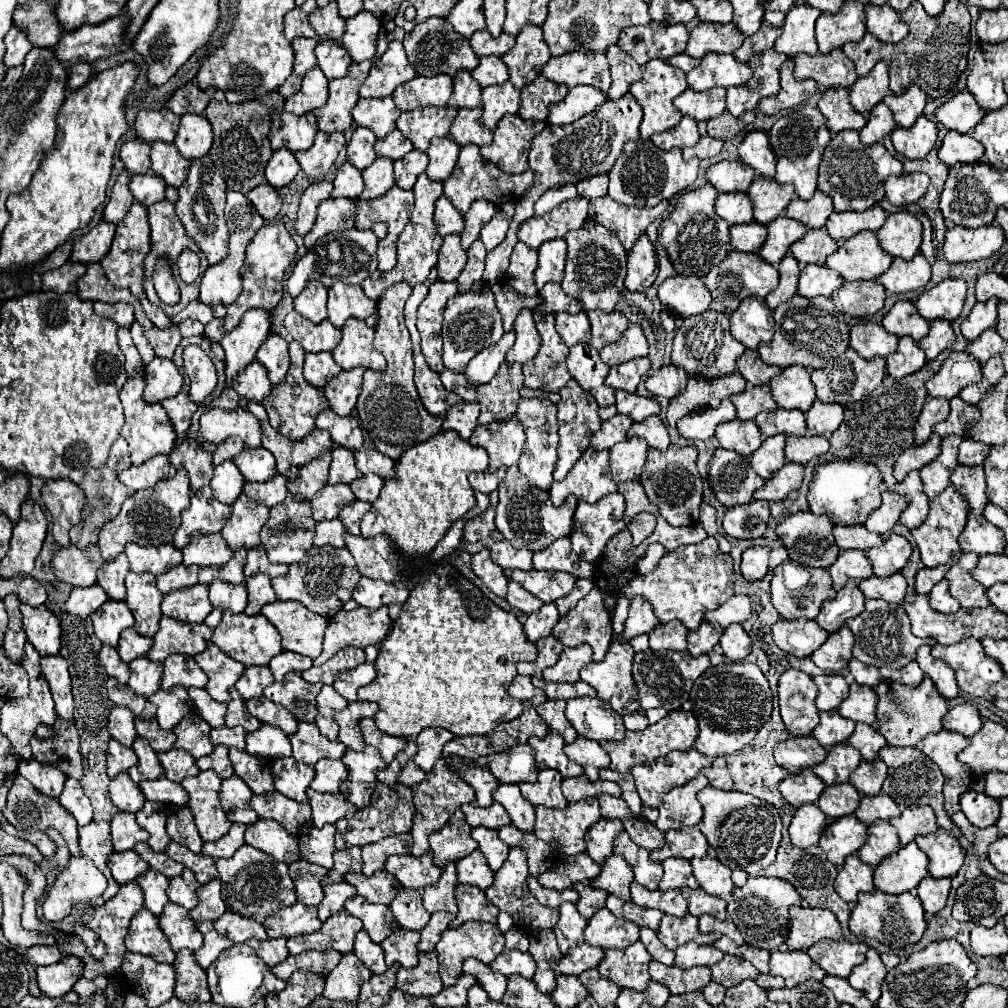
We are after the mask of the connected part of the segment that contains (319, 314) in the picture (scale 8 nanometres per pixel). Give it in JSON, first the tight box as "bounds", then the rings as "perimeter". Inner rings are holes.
{"bounds":[293,281,327,323],"perimeter":[[[313,281],[301,291],[293,305],[311,323],[321,323],[327,319],[327,289],[319,281]]]}

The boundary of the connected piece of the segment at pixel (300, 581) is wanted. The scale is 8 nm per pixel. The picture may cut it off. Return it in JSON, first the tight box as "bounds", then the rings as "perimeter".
{"bounds":[271,545,361,619],"perimeter":[[[325,545],[325,547],[309,549],[301,563],[289,565],[289,573],[285,577],[273,579],[271,585],[277,593],[277,599],[299,601],[299,603],[307,605],[309,611],[331,619],[351,599],[351,593],[359,579],[361,579],[361,573],[357,571],[357,565],[355,565],[351,553],[345,547],[337,549],[331,545]]]}

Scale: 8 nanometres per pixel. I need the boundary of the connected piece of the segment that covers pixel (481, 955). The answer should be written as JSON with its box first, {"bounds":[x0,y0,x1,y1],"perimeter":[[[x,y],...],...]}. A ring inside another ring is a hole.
{"bounds":[437,921,503,985],"perimeter":[[[467,921],[457,929],[447,929],[441,935],[441,941],[437,943],[437,953],[439,953],[439,973],[445,985],[455,985],[457,979],[463,975],[461,967],[463,961],[467,957],[475,957],[483,963],[491,963],[495,957],[499,957],[499,953],[503,953],[503,933],[497,929],[497,925],[489,925],[489,923],[481,923],[481,921]]]}

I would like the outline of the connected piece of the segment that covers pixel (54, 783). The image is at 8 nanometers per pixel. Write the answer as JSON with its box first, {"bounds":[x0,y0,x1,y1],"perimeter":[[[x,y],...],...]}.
{"bounds":[17,759,65,799],"perimeter":[[[27,759],[21,761],[17,767],[19,775],[23,775],[25,779],[29,779],[29,783],[43,795],[57,799],[61,795],[63,783],[65,783],[65,773],[61,773],[57,767],[53,765],[41,765],[35,759]]]}

